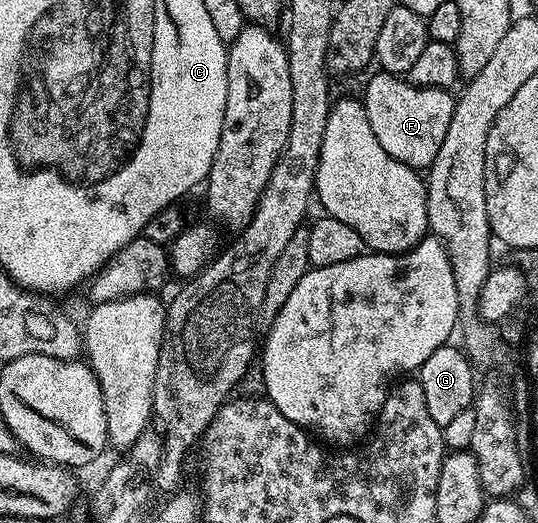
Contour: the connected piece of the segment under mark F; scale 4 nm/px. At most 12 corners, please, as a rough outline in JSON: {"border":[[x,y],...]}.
{"border":[[376,72],[362,94],[386,155],[431,165],[456,102]]}

